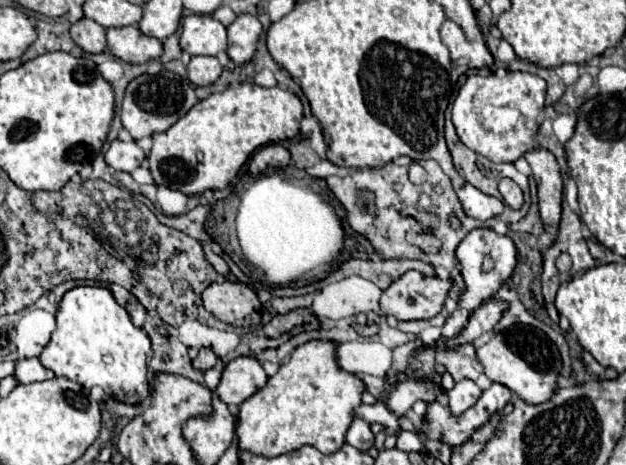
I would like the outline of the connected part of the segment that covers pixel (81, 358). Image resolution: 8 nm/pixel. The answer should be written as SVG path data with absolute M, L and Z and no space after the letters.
M77 286L69 290L57 310L57 328L51 334L49 344L43 348L39 360L45 368L53 370L55 376L65 376L83 388L91 390L93 386L101 386L107 396L123 402L123 404L141 404L149 396L149 382L147 382L147 356L151 352L151 340L145 330L135 328L129 320L125 308L121 308L113 294L107 288L93 288L93 286Z

